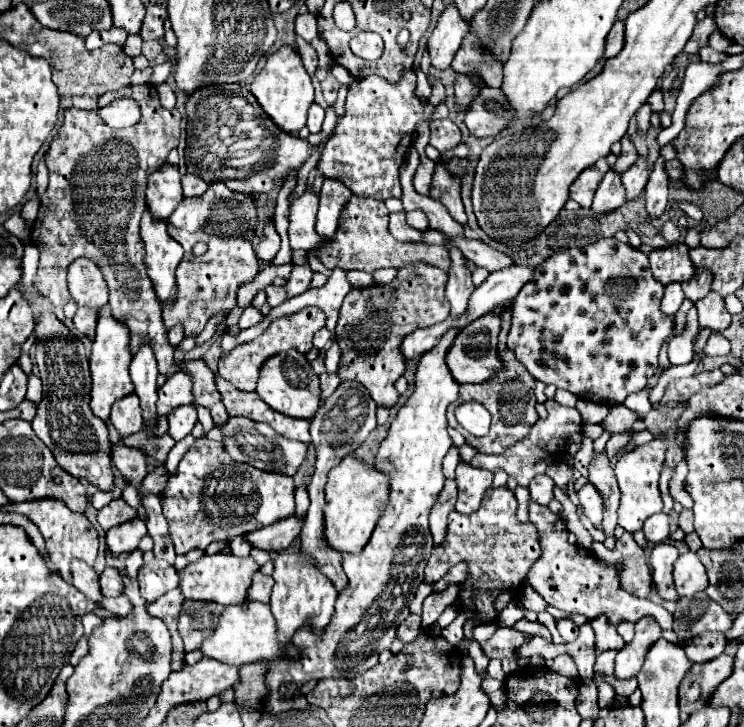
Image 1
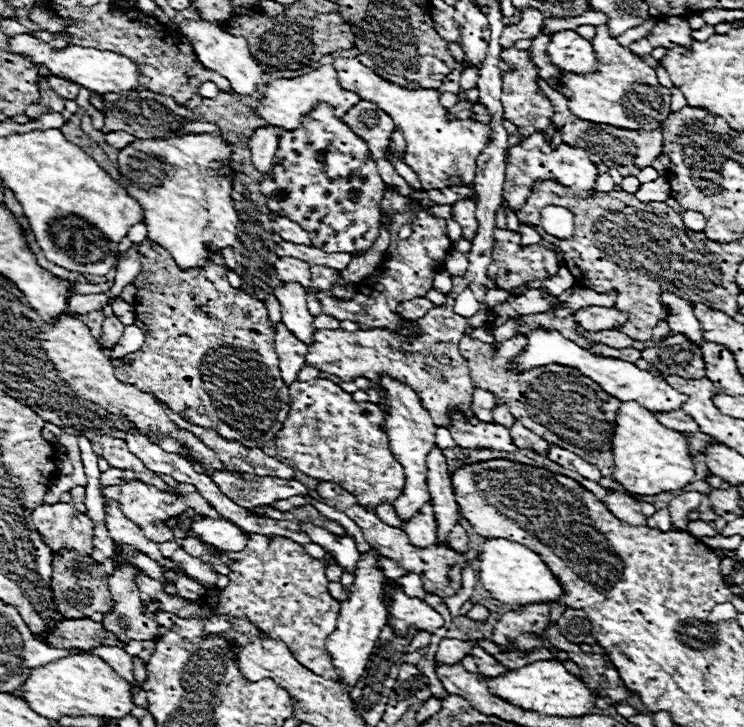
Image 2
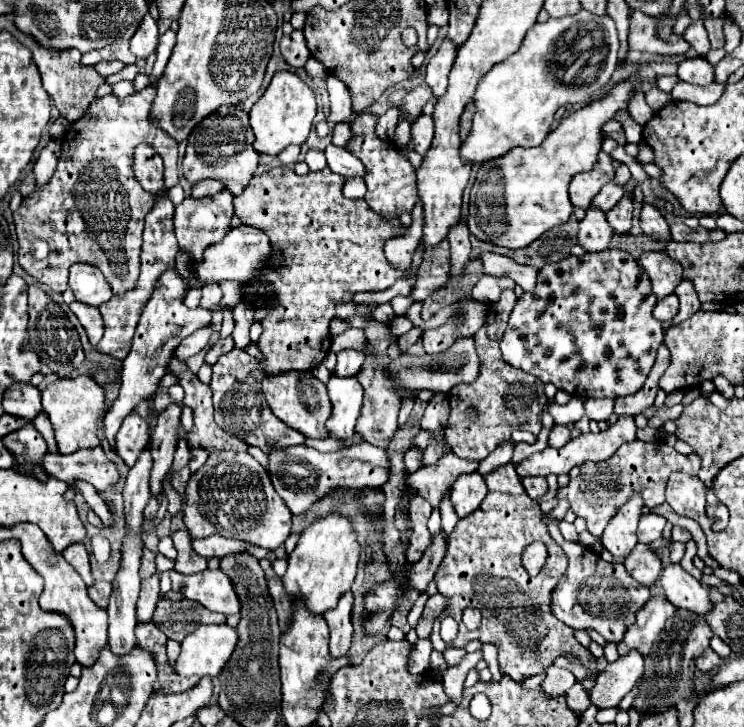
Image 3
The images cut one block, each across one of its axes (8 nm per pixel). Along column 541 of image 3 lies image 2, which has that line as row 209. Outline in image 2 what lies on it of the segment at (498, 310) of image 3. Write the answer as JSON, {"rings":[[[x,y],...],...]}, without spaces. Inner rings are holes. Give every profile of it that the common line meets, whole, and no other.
{"rings":[[[386,186],[382,196],[382,224],[390,232],[390,246],[386,250],[384,262],[368,278],[356,284],[356,294],[352,300],[334,298],[332,290],[320,290],[318,300],[322,302],[322,312],[336,320],[352,320],[360,330],[366,328],[400,328],[404,320],[398,318],[396,306],[404,300],[422,298],[432,288],[432,278],[444,268],[444,260],[450,252],[450,240],[446,236],[444,218],[430,214],[430,208],[418,210],[420,202],[410,204],[410,198],[400,194],[398,188]],[[402,224],[414,224],[410,238],[400,238],[398,230]]]}

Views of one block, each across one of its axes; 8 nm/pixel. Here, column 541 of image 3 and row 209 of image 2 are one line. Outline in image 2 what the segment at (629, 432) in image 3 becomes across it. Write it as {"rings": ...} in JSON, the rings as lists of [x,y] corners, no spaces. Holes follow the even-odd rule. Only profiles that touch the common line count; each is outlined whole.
{"rings":[[[458,200],[452,204],[452,218],[460,224],[462,228],[462,238],[472,242],[478,230],[478,220],[476,220],[476,202],[474,200]]]}

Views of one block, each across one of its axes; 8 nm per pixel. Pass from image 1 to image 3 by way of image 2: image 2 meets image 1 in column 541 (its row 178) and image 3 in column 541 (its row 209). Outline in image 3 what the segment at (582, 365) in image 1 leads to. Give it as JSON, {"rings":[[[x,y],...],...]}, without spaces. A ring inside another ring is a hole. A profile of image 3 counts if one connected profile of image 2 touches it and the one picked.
{"rings":[[[602,250],[602,252],[588,252],[588,254],[582,254],[582,256],[568,256],[560,262],[552,262],[552,264],[546,264],[540,274],[538,274],[538,284],[536,284],[536,290],[532,292],[524,292],[512,314],[510,314],[510,320],[508,320],[508,328],[504,332],[504,338],[500,342],[500,350],[502,350],[502,356],[504,360],[514,366],[514,368],[520,368],[528,374],[534,374],[536,378],[540,378],[544,384],[554,384],[558,390],[566,390],[568,394],[572,396],[578,396],[582,400],[586,398],[618,398],[618,396],[632,396],[636,394],[636,390],[640,390],[640,386],[644,386],[644,380],[654,364],[654,358],[656,358],[656,350],[664,338],[664,328],[662,328],[662,322],[656,320],[652,316],[652,310],[656,306],[658,298],[652,294],[652,286],[648,282],[648,274],[644,274],[644,268],[636,262],[636,258],[624,250]]]}

